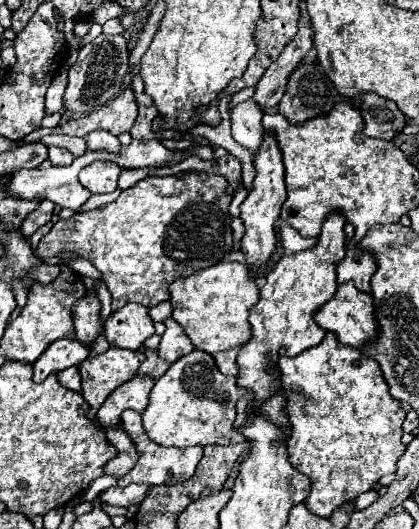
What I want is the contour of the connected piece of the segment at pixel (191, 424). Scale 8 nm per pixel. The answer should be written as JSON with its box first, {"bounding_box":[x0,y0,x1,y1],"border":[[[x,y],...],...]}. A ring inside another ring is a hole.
{"bounding_box":[143,349,245,449],"border":[[[193,349],[155,381],[155,387],[149,393],[149,405],[143,411],[143,429],[153,443],[177,449],[189,445],[207,447],[243,443],[245,437],[233,427],[237,415],[235,403],[241,395],[243,391],[237,387],[235,377],[223,375],[209,353]]]}

